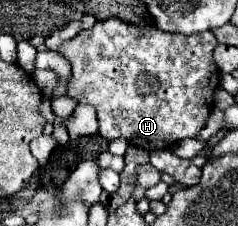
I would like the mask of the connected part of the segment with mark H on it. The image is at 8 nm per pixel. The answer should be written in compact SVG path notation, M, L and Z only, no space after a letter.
M121 19L97 21L89 35L79 33L71 41L65 41L59 49L59 53L63 53L73 67L67 95L97 109L99 133L107 141L123 137L131 145L145 151L165 149L177 141L197 137L205 127L213 107L213 93L221 83L221 73L211 57L215 45L217 39L211 31L199 35L181 35L161 31L153 25L131 25Z

